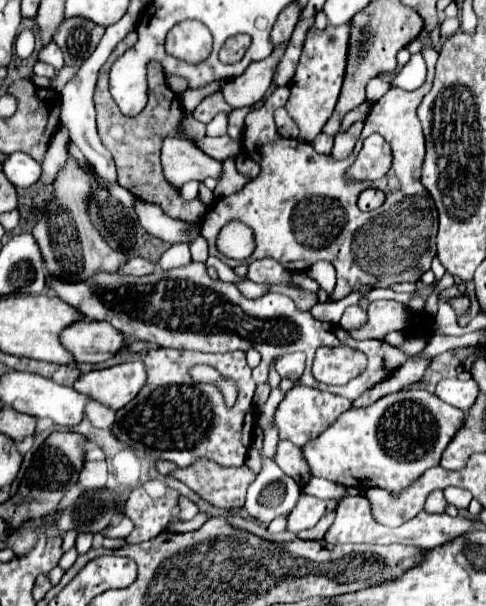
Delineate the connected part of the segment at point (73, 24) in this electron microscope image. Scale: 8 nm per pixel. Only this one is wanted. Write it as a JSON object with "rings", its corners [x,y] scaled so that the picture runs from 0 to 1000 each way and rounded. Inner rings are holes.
{"rings":[[[136,30],[119,53],[111,56],[111,69],[132,86],[136,106],[165,109],[177,96],[185,96],[189,83],[198,83],[206,63],[214,56],[214,43],[193,40],[181,30]]]}

